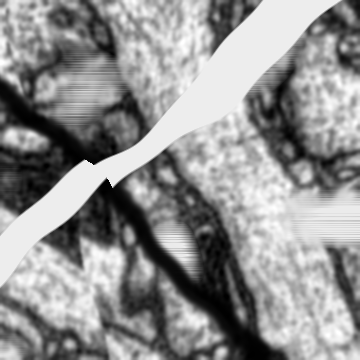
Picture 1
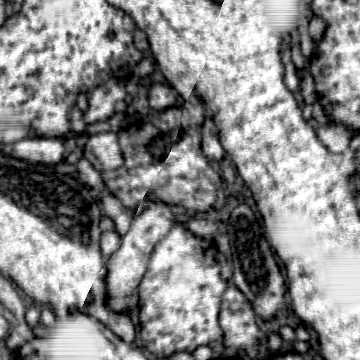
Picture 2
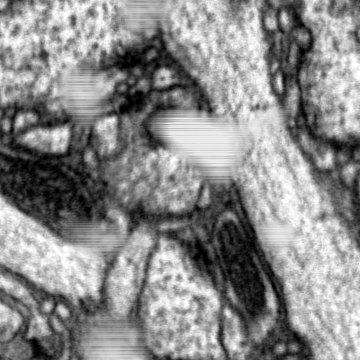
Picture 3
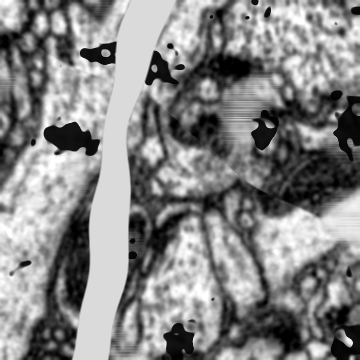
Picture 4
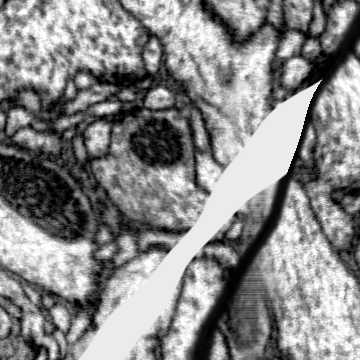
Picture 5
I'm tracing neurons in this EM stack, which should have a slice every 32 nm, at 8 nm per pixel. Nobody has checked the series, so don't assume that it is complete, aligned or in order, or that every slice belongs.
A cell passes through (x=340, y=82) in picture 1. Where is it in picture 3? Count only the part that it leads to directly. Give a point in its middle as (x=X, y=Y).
(x=344, y=96)

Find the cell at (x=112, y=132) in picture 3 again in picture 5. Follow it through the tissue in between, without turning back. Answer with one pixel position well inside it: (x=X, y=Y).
(x=97, y=137)

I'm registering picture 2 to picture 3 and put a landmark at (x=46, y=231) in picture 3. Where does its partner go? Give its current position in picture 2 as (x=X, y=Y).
(x=43, y=229)

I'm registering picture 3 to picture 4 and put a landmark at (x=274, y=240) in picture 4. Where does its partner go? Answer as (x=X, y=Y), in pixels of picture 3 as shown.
(x=81, y=266)

